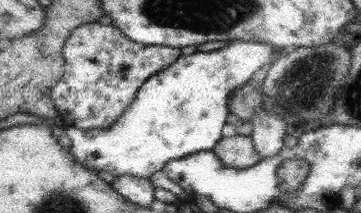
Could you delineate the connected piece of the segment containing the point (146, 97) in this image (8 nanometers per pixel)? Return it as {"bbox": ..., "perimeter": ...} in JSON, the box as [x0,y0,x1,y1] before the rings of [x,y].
{"bbox":[64,39,278,179],"perimeter":[[[231,39],[218,50],[179,55],[169,67],[154,73],[137,88],[133,102],[108,127],[81,130],[67,126],[64,129],[65,136],[71,142],[68,151],[78,165],[88,171],[104,171],[112,176],[129,175],[133,178],[147,179],[153,173],[159,172],[171,159],[179,159],[195,152],[212,151],[222,139],[221,133],[225,123],[231,118],[228,102],[233,90],[247,83],[251,75],[267,63],[275,52],[278,56],[275,45],[267,45],[261,41]]]}

